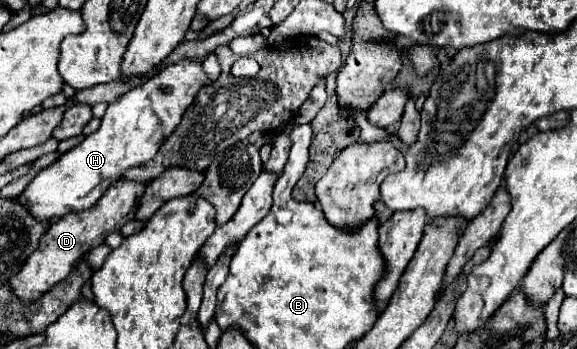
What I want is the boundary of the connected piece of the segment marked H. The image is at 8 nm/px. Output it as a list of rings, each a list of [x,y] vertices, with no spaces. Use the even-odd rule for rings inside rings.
[[[182,58],[164,66],[154,78],[138,84],[112,102],[98,132],[86,136],[82,144],[62,154],[52,166],[40,170],[20,196],[20,202],[24,202],[24,206],[28,204],[32,216],[42,222],[56,222],[64,214],[92,208],[106,188],[122,178],[124,170],[146,164],[154,158],[156,150],[176,130],[184,112],[192,106],[196,94],[210,82],[212,80],[202,70],[202,60]]]

